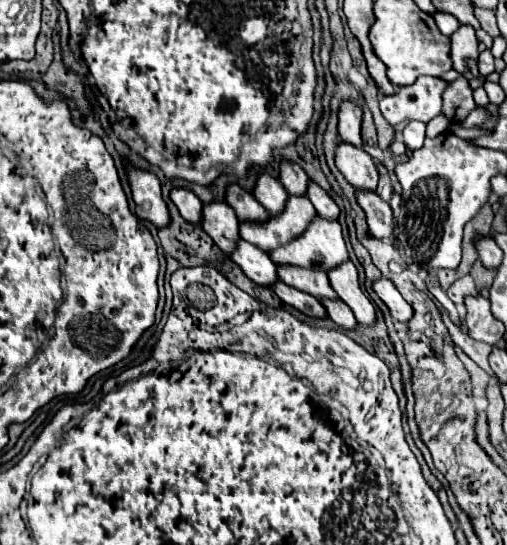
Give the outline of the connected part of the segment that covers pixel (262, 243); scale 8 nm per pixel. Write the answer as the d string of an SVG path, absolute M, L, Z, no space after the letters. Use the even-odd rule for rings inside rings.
M291 196L287 198L287 208L279 216L269 216L267 224L243 224L239 222L239 236L265 252L291 242L297 238L309 222L317 216L313 204L307 196Z

